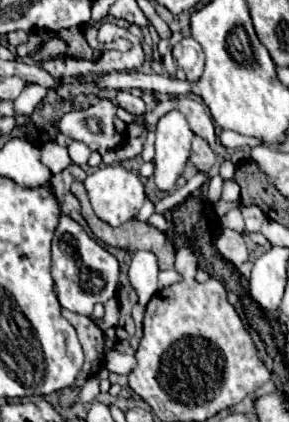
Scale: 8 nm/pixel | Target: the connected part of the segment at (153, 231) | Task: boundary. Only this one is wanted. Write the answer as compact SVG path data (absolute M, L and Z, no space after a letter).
M73 182L71 192L79 198L81 214L87 220L91 232L101 242L107 242L109 246L123 248L127 252L135 252L135 248L149 250L149 252L153 252L157 256L161 270L171 270L173 268L173 264L175 264L175 248L161 230L157 230L155 226L151 226L147 222L139 222L135 218L129 220L127 224L121 224L121 226L113 228L113 226L109 226L107 222L103 222L103 220L99 220L95 216L93 208L89 204L83 182Z

